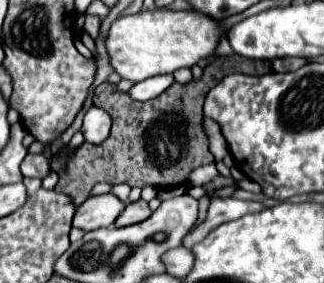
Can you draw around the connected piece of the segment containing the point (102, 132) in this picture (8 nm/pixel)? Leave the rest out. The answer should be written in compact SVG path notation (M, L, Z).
M92 106L84 116L84 124L82 124L84 140L92 144L100 144L108 138L108 130L110 130L110 116L104 110Z

